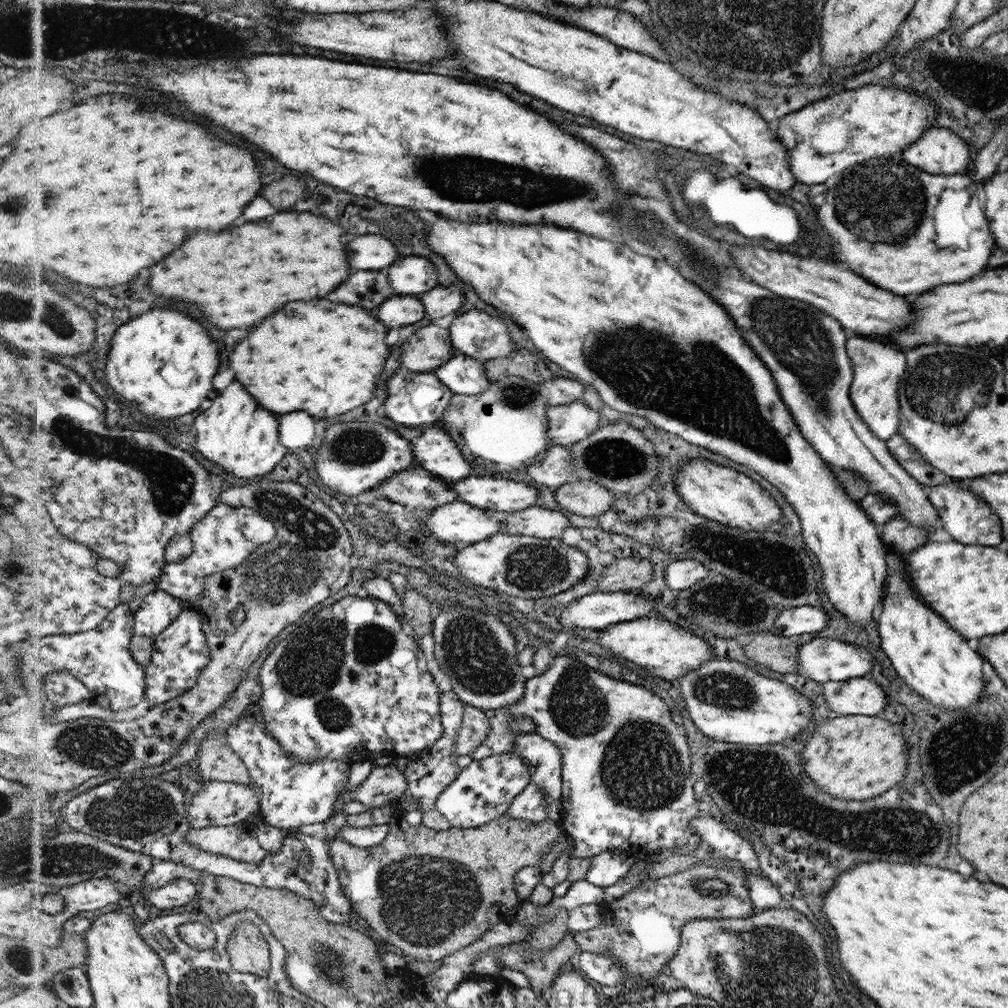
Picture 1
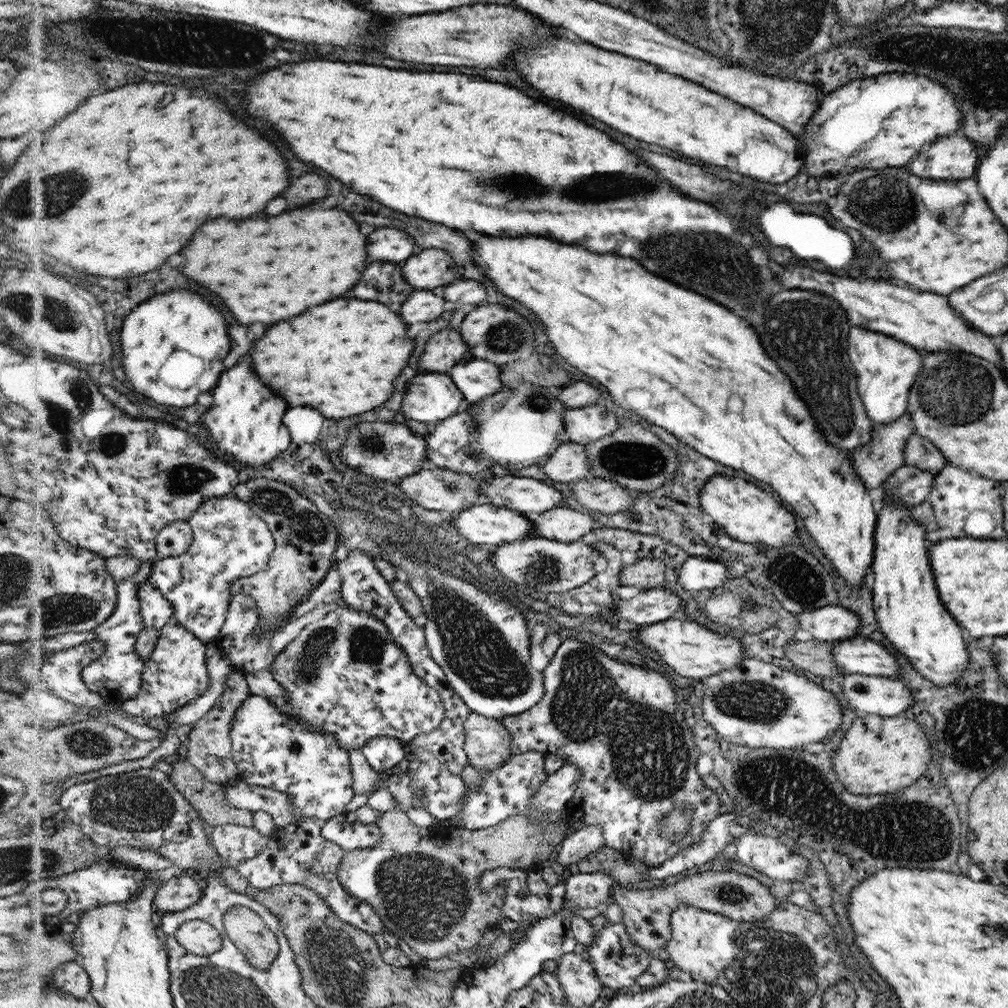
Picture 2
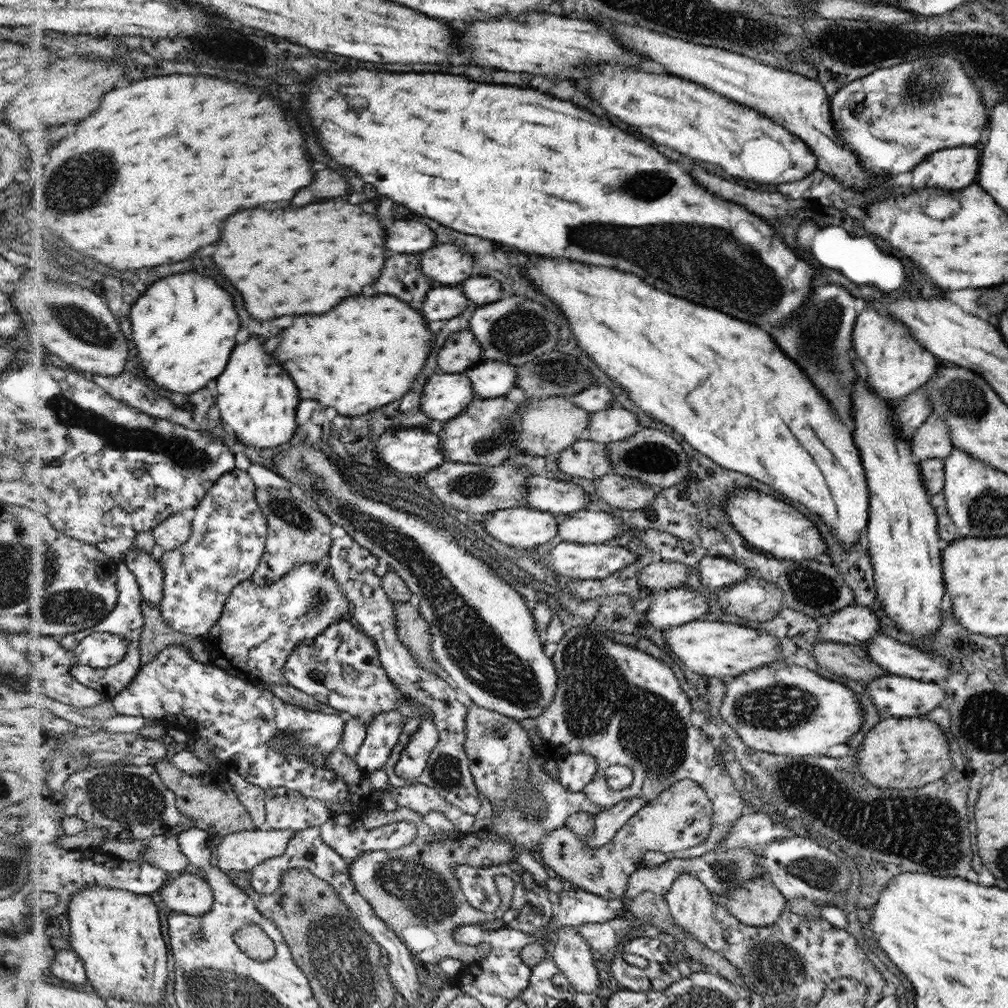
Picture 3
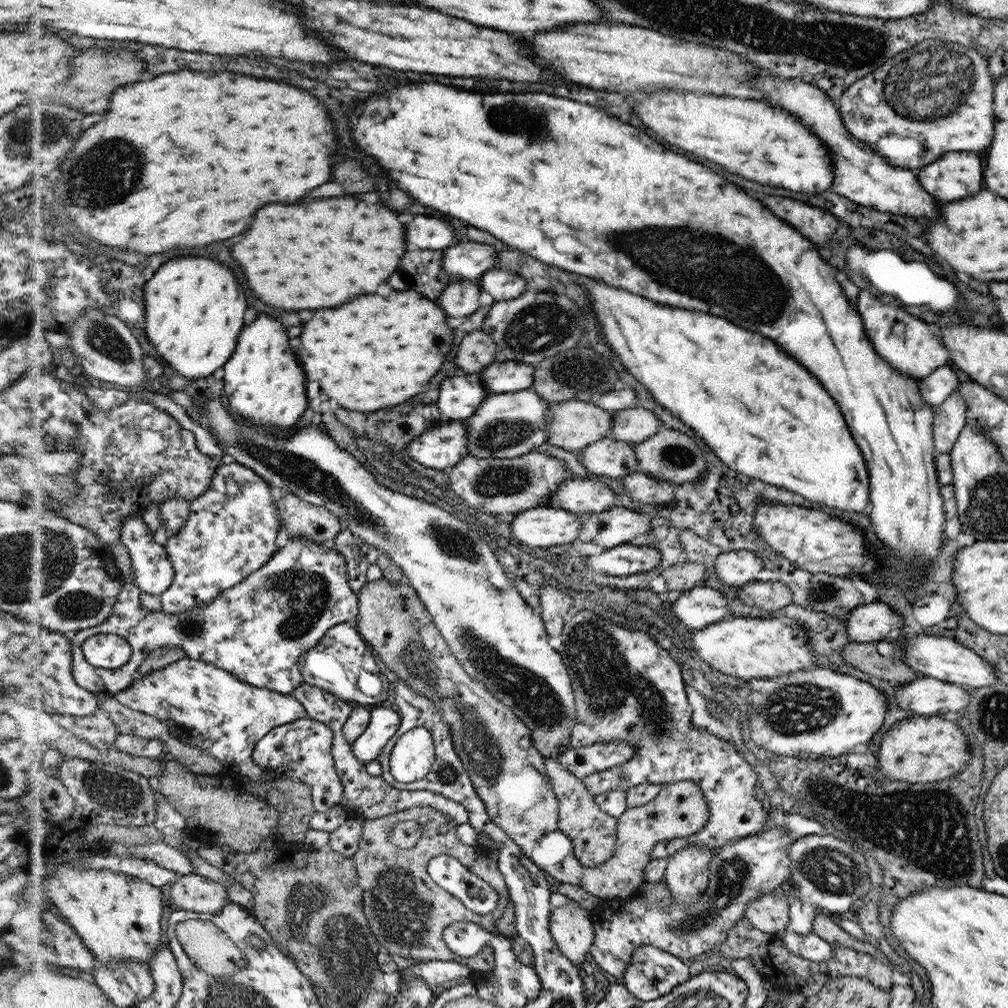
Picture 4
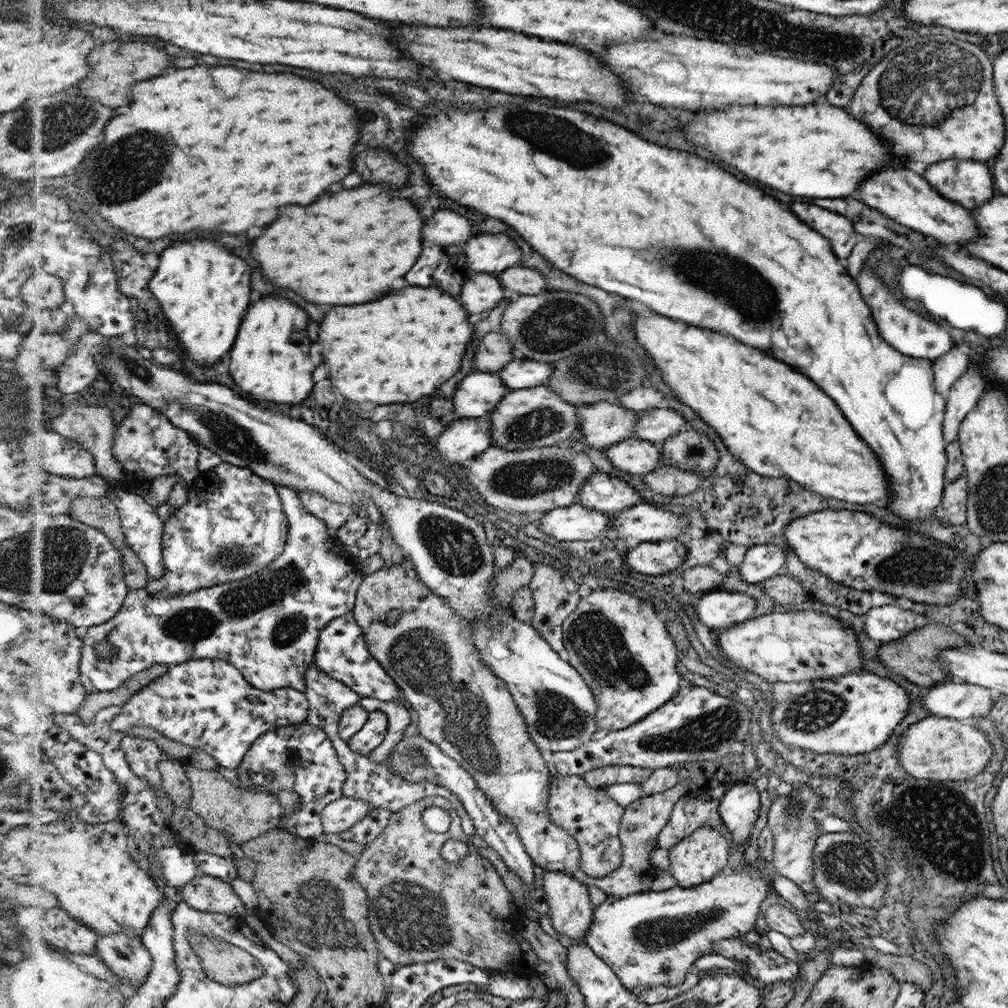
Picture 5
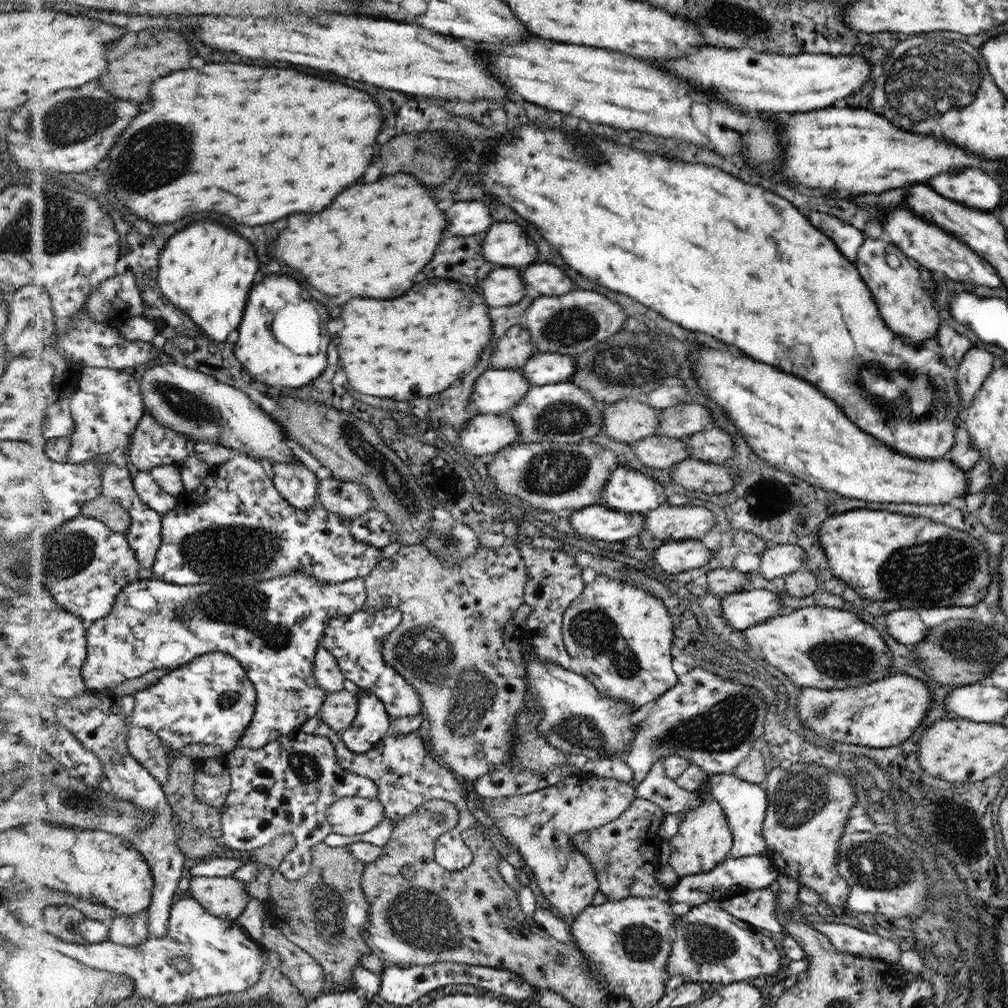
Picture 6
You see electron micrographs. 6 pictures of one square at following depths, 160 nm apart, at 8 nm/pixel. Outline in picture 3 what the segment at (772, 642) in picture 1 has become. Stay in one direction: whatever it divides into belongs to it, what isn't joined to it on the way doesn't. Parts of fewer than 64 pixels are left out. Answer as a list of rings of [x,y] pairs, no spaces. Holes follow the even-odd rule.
[[[822,640],[813,646],[812,654],[822,667],[850,680],[868,682],[888,674],[872,660],[863,644],[845,645]]]

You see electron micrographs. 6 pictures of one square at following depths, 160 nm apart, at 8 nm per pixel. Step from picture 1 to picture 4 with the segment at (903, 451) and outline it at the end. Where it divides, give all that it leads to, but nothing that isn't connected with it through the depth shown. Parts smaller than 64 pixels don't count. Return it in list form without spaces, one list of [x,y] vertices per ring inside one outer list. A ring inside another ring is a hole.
[[[954,391],[934,409],[933,420],[934,448],[940,453],[950,453],[967,420],[967,402]]]

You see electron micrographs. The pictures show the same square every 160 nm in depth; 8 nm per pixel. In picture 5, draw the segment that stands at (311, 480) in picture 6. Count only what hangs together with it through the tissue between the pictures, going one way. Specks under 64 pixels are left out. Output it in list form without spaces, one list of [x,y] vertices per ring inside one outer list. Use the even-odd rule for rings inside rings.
[[[279,486],[280,498],[283,503],[283,510],[287,516],[288,521],[288,535],[285,549],[281,557],[273,562],[267,569],[260,571],[257,574],[250,577],[240,577],[239,579],[232,579],[226,584],[219,584],[212,588],[205,588],[192,592],[192,594],[178,594],[178,596],[172,596],[170,592],[164,592],[164,594],[148,594],[143,589],[136,589],[130,592],[123,610],[120,611],[110,622],[105,622],[103,625],[94,626],[89,628],[86,636],[83,638],[85,645],[83,648],[83,662],[81,665],[82,680],[84,686],[87,687],[90,693],[106,692],[118,690],[121,686],[124,686],[132,677],[144,672],[156,666],[157,664],[178,665],[184,662],[204,659],[224,659],[233,662],[243,673],[247,676],[248,680],[254,685],[259,687],[260,690],[278,690],[278,688],[295,688],[300,692],[307,690],[306,672],[315,660],[315,654],[319,646],[319,634],[330,624],[331,620],[342,617],[343,614],[350,613],[355,609],[355,599],[358,597],[359,586],[362,584],[364,576],[359,571],[359,568],[354,564],[349,564],[342,553],[333,552],[331,550],[331,540],[329,530],[324,525],[322,520],[314,518],[303,507],[303,504],[298,498],[297,490],[294,488],[288,488],[286,486]],[[99,642],[111,642],[115,646],[115,657],[111,659],[105,659],[98,651],[97,644]]]

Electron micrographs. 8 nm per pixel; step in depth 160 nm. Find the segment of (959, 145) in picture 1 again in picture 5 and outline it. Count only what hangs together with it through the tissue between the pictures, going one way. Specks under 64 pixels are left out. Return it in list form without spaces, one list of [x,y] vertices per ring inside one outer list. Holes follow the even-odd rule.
[[[956,158],[937,162],[923,176],[941,195],[973,210],[994,196],[992,175],[976,160]]]

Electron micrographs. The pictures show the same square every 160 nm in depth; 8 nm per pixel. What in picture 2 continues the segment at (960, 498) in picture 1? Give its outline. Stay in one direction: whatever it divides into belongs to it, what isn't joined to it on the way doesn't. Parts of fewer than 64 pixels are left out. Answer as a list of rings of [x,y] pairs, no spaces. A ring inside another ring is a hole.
[[[946,465],[935,476],[927,501],[931,504],[938,526],[949,538],[970,537],[975,539],[1004,538],[1002,528],[1002,496],[1000,482],[976,476],[958,466]]]

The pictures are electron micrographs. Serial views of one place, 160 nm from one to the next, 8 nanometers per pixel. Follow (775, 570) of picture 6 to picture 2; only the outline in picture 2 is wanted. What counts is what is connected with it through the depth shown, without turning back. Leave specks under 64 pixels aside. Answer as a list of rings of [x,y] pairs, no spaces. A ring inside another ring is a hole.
[[[688,558],[678,574],[679,583],[686,590],[710,590],[724,584],[728,566],[704,558]]]

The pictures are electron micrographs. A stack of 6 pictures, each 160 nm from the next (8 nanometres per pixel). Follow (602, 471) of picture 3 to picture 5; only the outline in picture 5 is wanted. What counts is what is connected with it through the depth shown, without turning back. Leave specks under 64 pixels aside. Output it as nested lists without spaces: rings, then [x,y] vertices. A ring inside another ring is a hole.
[[[628,437],[605,450],[611,466],[624,473],[646,475],[660,465],[661,446],[644,439]]]

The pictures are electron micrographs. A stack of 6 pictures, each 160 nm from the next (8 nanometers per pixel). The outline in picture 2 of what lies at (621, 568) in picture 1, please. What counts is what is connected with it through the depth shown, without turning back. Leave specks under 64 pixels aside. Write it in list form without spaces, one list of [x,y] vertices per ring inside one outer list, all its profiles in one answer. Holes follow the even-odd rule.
[[[640,558],[619,572],[621,586],[634,586],[642,591],[659,589],[666,582],[665,564],[660,559]]]

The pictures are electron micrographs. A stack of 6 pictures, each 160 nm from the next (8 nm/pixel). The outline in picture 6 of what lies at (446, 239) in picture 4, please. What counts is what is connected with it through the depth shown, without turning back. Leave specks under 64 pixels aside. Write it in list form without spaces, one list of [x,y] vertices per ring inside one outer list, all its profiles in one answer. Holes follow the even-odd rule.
[[[456,202],[448,208],[448,218],[452,218],[448,232],[454,236],[484,234],[494,223],[489,206],[482,202]]]

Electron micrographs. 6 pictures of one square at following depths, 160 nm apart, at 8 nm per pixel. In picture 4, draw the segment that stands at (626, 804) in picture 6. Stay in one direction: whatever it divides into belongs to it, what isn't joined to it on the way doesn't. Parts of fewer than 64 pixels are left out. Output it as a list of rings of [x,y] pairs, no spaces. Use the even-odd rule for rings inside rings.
[[[546,756],[545,766],[556,798],[559,799],[559,826],[571,837],[579,861],[584,867],[592,868],[611,860],[617,845],[619,819],[602,810],[595,801],[595,795],[586,786],[585,780],[572,774],[555,756]],[[564,905],[554,909],[551,932],[564,956],[582,968],[590,946],[595,943],[595,918],[579,905]]]

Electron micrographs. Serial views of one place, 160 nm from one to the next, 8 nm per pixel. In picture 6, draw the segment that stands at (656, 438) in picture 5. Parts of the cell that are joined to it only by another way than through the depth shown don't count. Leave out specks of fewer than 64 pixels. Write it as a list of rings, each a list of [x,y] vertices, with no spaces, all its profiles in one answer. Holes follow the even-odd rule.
[[[684,403],[657,409],[659,414],[658,435],[688,438],[712,426],[713,414],[698,403]]]

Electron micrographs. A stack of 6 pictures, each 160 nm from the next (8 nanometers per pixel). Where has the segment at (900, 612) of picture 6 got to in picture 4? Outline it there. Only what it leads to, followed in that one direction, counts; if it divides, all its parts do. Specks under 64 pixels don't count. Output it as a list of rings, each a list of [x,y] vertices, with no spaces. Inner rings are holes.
[[[879,600],[857,606],[844,619],[850,642],[861,643],[877,643],[893,636],[904,620],[896,610]]]

